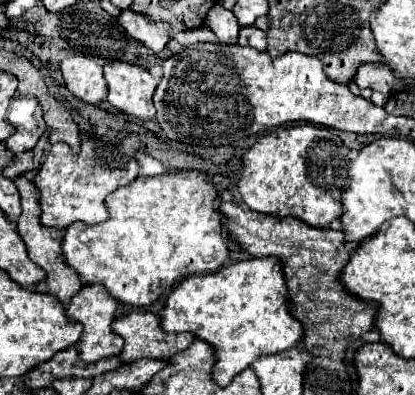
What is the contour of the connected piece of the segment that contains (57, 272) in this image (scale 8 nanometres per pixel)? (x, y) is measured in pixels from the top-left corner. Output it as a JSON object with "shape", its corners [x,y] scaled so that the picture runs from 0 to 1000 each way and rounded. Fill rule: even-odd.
{"shape":[[[58,443],[39,448],[39,473],[48,484],[48,504],[53,504],[53,544],[43,549],[43,585],[67,625],[67,646],[82,666],[92,666],[106,686],[111,686],[111,737],[125,742],[130,752],[140,752],[140,762],[149,762],[154,772],[169,767],[169,757],[193,737],[198,716],[193,716],[193,701],[183,686],[173,686],[173,676],[154,661],[154,646],[149,646],[149,585],[145,580],[130,580],[130,575],[101,575],[96,565],[96,514],[92,514],[92,473],[82,468],[82,458],[67,458]]]}

